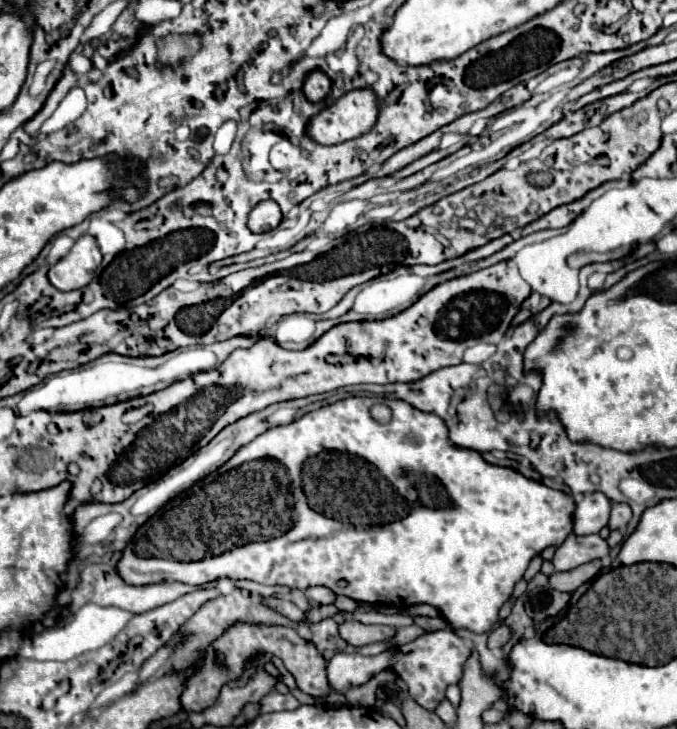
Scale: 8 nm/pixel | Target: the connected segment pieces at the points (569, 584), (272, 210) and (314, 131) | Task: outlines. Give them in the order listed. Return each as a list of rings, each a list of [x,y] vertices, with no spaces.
[[[593,561],[593,563],[585,563],[573,571],[565,571],[565,573],[553,573],[549,577],[549,587],[557,589],[557,591],[565,591],[565,593],[573,593],[577,587],[581,587],[583,583],[591,581],[593,577],[597,577],[601,571],[601,561]]]
[[[267,199],[261,201],[251,213],[249,213],[249,229],[253,233],[267,233],[275,229],[281,223],[281,209],[275,201]]]
[[[369,87],[353,89],[353,91],[345,93],[341,99],[337,99],[331,107],[327,107],[319,115],[315,115],[309,121],[307,135],[313,137],[321,145],[337,145],[337,143],[343,143],[343,141],[349,141],[349,139],[355,139],[355,137],[361,137],[363,133],[367,133],[377,123],[377,115],[379,115],[379,99],[377,99],[375,91]]]

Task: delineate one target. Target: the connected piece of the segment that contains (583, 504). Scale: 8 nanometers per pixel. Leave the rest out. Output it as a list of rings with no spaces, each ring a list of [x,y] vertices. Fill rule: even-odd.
[[[587,493],[575,509],[573,531],[577,535],[599,533],[609,521],[611,501],[603,493]]]

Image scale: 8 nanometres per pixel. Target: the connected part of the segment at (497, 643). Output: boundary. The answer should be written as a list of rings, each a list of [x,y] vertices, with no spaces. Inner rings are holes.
[[[501,623],[497,629],[493,629],[493,631],[489,633],[489,649],[503,647],[503,645],[511,639],[511,635],[513,635],[513,631],[511,631],[505,623]]]

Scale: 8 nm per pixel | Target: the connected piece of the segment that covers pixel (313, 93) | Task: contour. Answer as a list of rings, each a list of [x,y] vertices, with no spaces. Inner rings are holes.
[[[323,71],[309,73],[309,77],[305,79],[305,85],[303,85],[303,93],[305,93],[307,101],[319,103],[327,97],[329,91],[331,91],[331,81]]]

